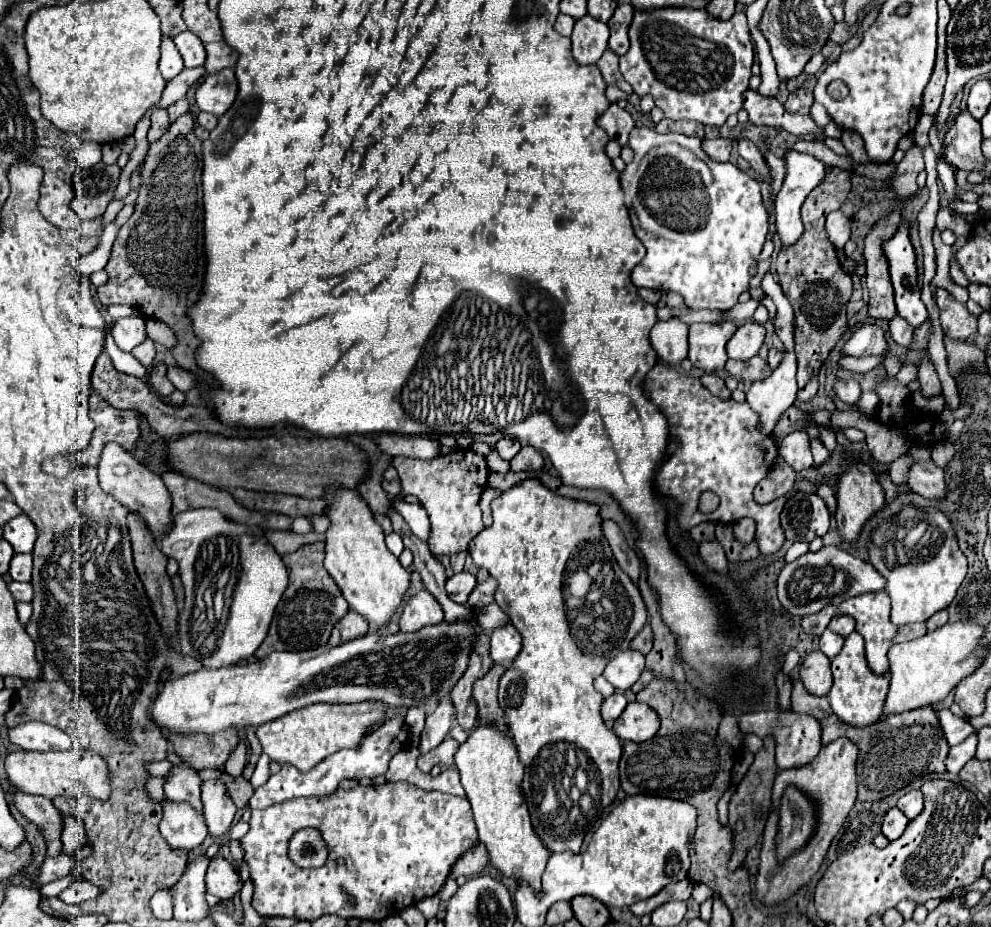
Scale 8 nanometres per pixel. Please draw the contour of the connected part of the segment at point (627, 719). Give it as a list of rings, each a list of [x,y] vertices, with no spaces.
[[[630,702],[620,714],[620,718],[614,720],[614,734],[620,740],[632,740],[632,742],[644,742],[650,740],[660,728],[658,714],[648,706],[640,702]]]

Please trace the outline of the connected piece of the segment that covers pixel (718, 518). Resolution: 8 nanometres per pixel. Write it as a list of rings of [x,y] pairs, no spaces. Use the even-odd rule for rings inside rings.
[[[658,362],[654,370],[650,370],[646,380],[650,400],[656,402],[666,414],[672,438],[676,440],[678,436],[680,440],[680,446],[664,462],[656,476],[656,490],[662,496],[682,504],[682,510],[678,514],[680,526],[684,530],[690,530],[704,520],[732,524],[742,516],[750,516],[756,520],[756,540],[760,544],[760,552],[774,554],[785,541],[780,523],[784,504],[794,491],[816,492],[816,482],[804,478],[784,498],[778,498],[766,506],[758,506],[752,498],[752,490],[768,474],[768,468],[774,464],[778,454],[774,438],[758,432],[758,414],[754,414],[748,404],[738,404],[734,400],[724,402],[712,396],[696,376],[690,376],[662,362]],[[704,490],[720,496],[720,506],[712,514],[702,514],[698,510],[698,500]]]

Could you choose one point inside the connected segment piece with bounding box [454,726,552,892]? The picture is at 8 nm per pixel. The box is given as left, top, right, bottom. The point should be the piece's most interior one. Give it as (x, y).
(489, 769)

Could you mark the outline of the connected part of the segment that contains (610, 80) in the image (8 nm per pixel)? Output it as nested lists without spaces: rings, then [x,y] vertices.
[[[606,50],[602,54],[602,58],[598,60],[598,68],[600,68],[606,84],[614,84],[620,90],[624,90],[626,94],[632,94],[632,86],[628,86],[628,82],[622,78],[622,74],[618,70],[618,56],[612,50]]]

